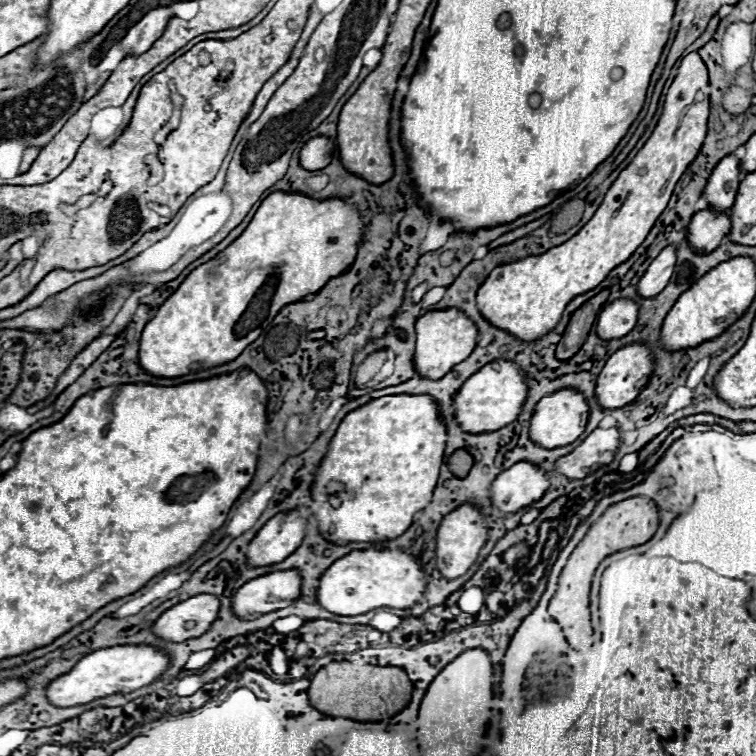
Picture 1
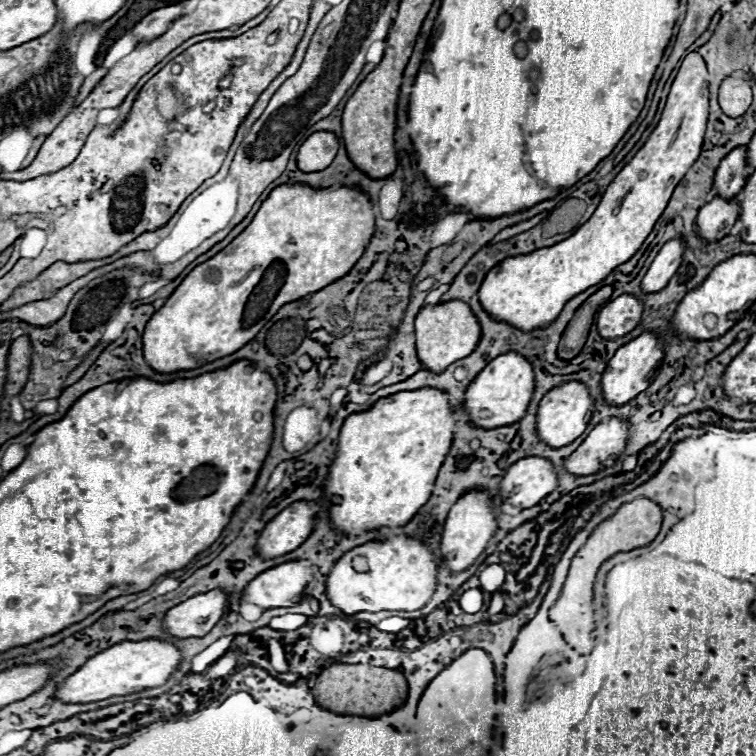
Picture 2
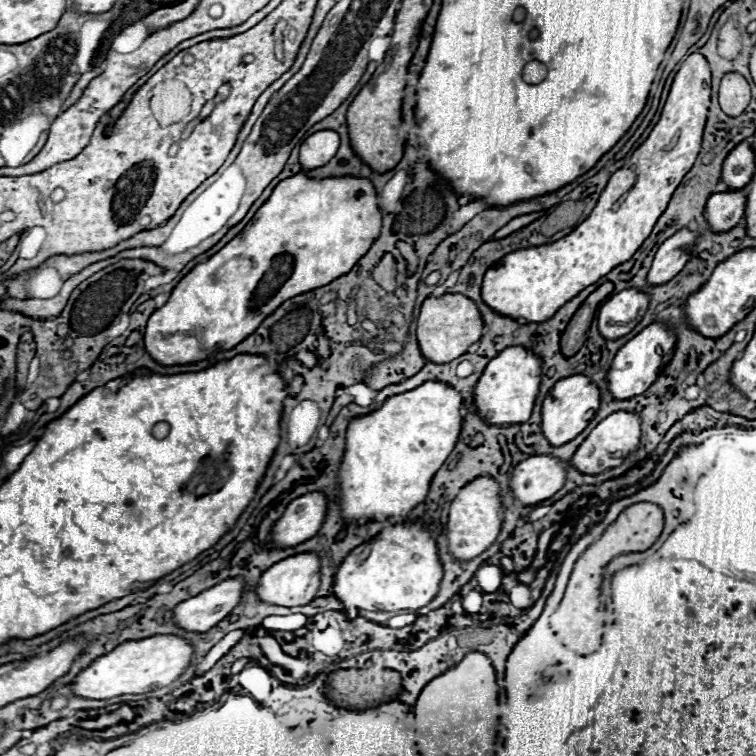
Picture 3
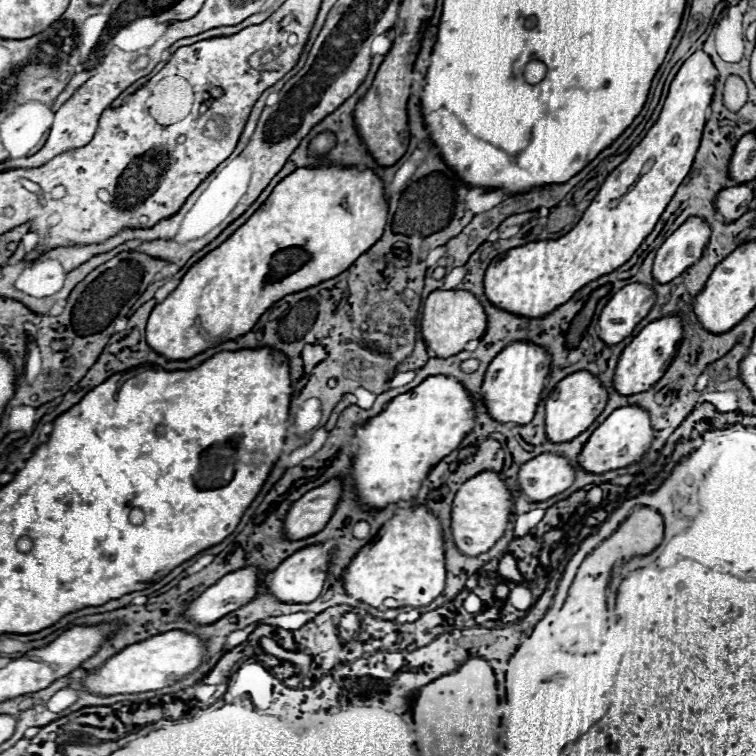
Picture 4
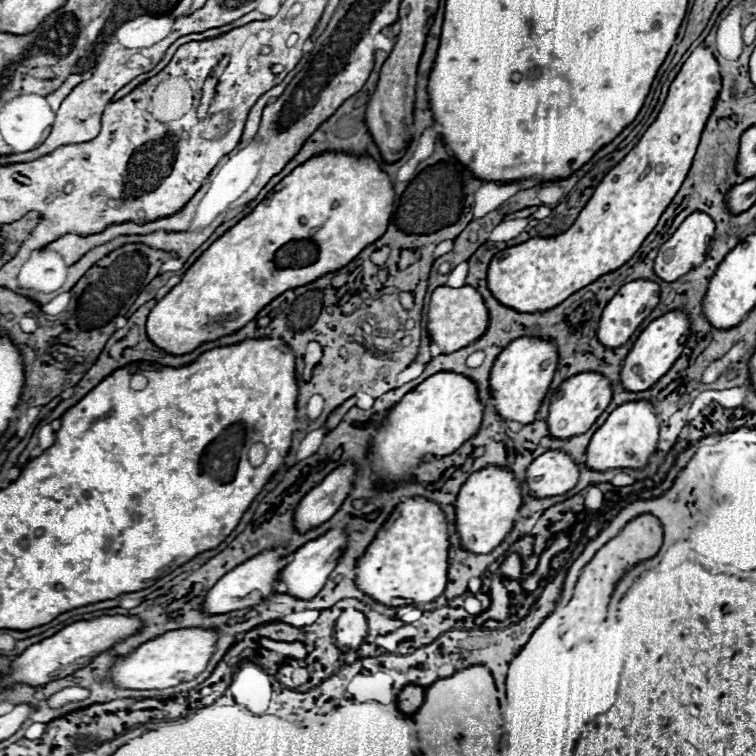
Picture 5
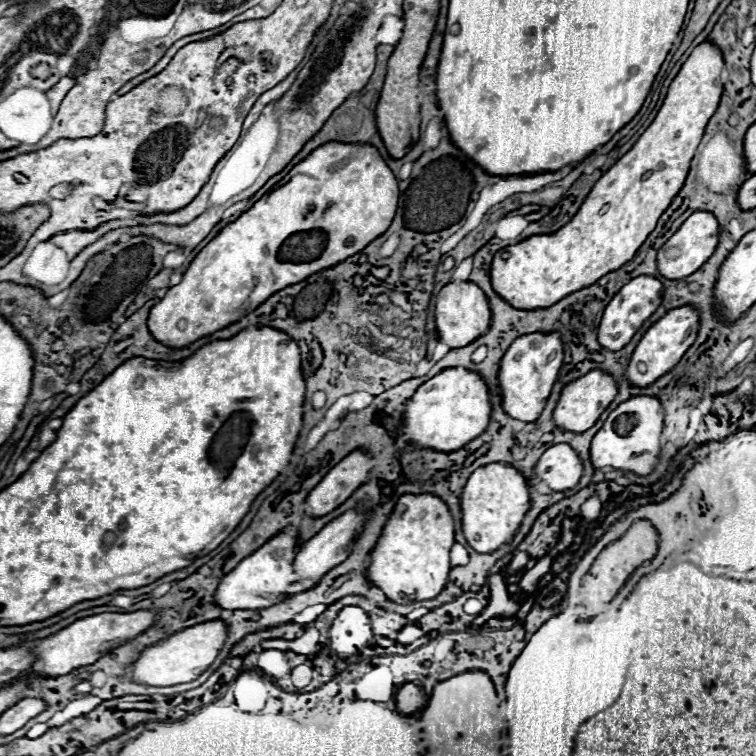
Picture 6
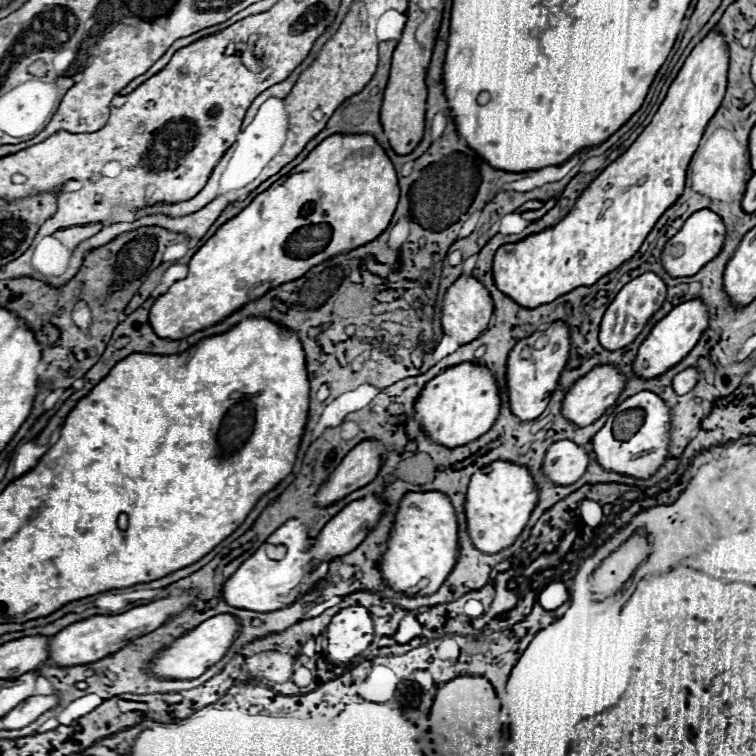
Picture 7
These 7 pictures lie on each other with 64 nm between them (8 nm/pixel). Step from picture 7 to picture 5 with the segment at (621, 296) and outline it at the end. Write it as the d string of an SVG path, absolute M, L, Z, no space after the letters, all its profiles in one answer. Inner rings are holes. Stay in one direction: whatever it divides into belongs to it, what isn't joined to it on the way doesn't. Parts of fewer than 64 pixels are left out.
M632 280L632 282L624 284L602 312L600 326L598 326L598 340L606 348L624 346L630 340L630 336L636 332L636 328L644 322L644 318L650 316L650 312L658 306L658 302L660 302L658 296L660 296L660 286L652 280Z

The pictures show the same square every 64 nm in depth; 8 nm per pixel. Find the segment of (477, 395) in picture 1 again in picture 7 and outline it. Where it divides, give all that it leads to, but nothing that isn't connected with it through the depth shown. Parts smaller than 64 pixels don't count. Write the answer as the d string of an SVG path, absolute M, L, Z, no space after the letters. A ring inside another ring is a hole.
M554 322L544 332L536 332L530 338L520 340L508 358L508 396L512 414L520 420L538 418L550 402L550 394L554 392L558 378L570 356L570 326L566 322Z

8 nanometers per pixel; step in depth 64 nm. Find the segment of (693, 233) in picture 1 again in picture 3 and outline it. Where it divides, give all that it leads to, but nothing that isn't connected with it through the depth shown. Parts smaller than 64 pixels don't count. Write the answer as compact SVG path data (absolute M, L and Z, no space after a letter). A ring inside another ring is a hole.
M728 190L728 192L716 192L706 204L706 220L710 224L710 230L730 230L740 222L746 210L746 192L744 190Z

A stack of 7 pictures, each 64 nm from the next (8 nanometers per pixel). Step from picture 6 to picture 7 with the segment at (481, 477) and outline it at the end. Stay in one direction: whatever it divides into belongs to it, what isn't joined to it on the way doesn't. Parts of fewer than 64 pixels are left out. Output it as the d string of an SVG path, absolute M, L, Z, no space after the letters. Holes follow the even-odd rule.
M492 462L490 466L480 468L472 476L466 492L466 524L476 548L488 554L510 548L522 534L532 510L538 504L538 496L540 490L526 466L512 462Z

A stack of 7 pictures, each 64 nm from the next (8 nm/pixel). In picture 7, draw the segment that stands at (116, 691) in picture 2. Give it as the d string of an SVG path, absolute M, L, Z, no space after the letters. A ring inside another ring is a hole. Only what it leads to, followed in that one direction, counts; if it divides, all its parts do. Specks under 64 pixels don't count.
M232 614L212 616L188 634L184 634L184 638L178 638L172 646L168 646L168 650L162 650L156 656L156 662L152 662L152 672L158 678L198 678L228 652L232 642L240 636L240 628L240 620Z

